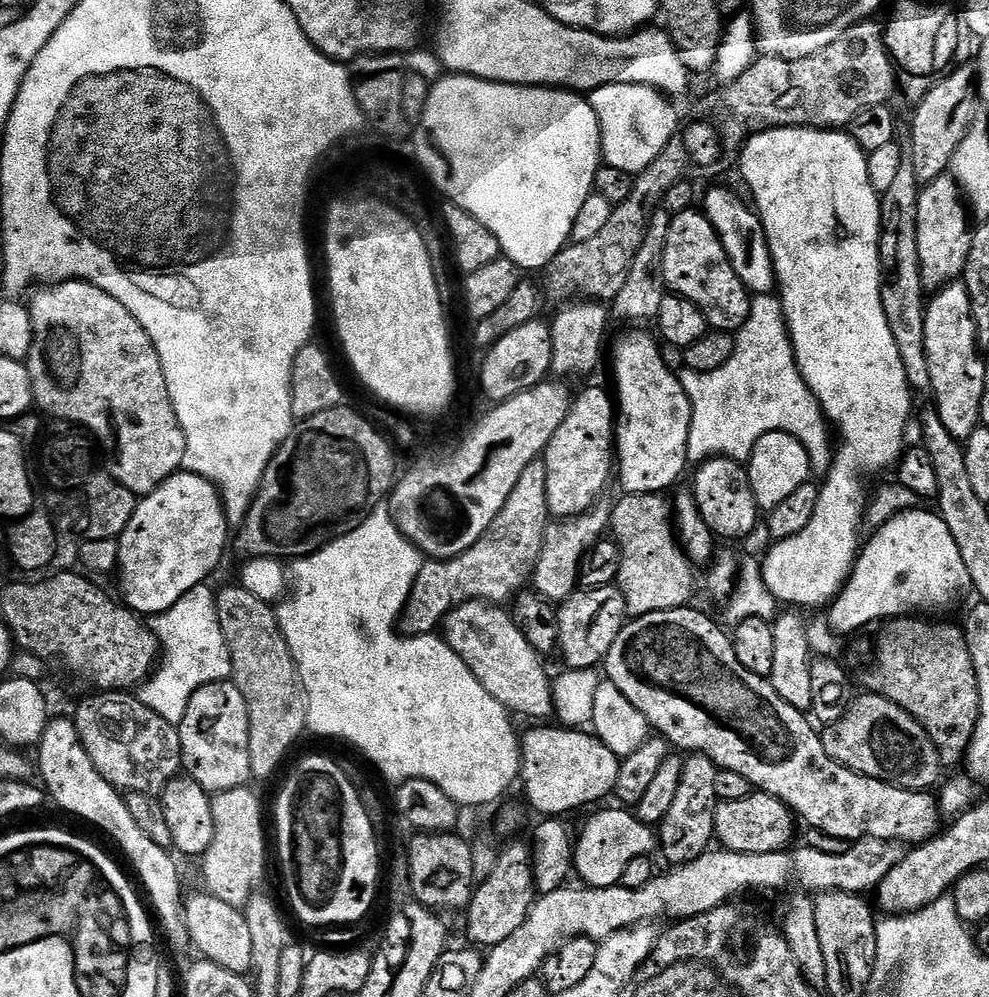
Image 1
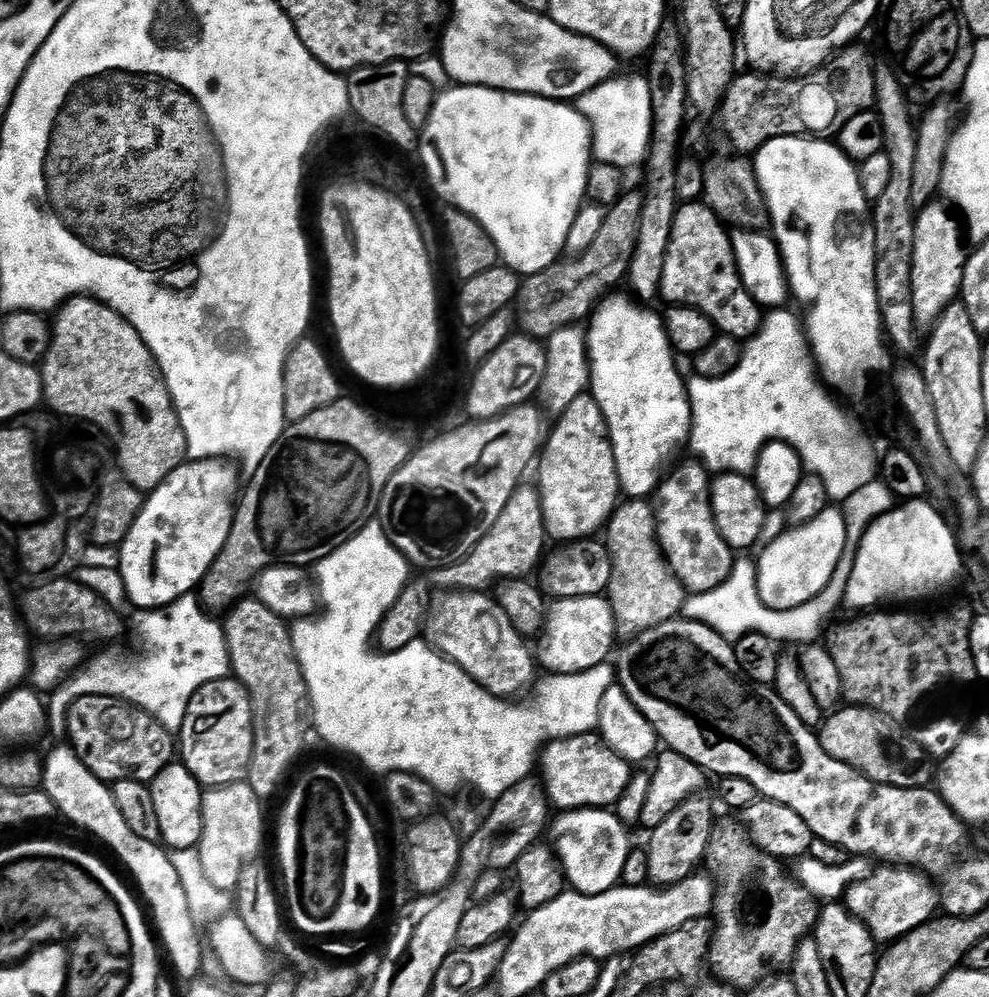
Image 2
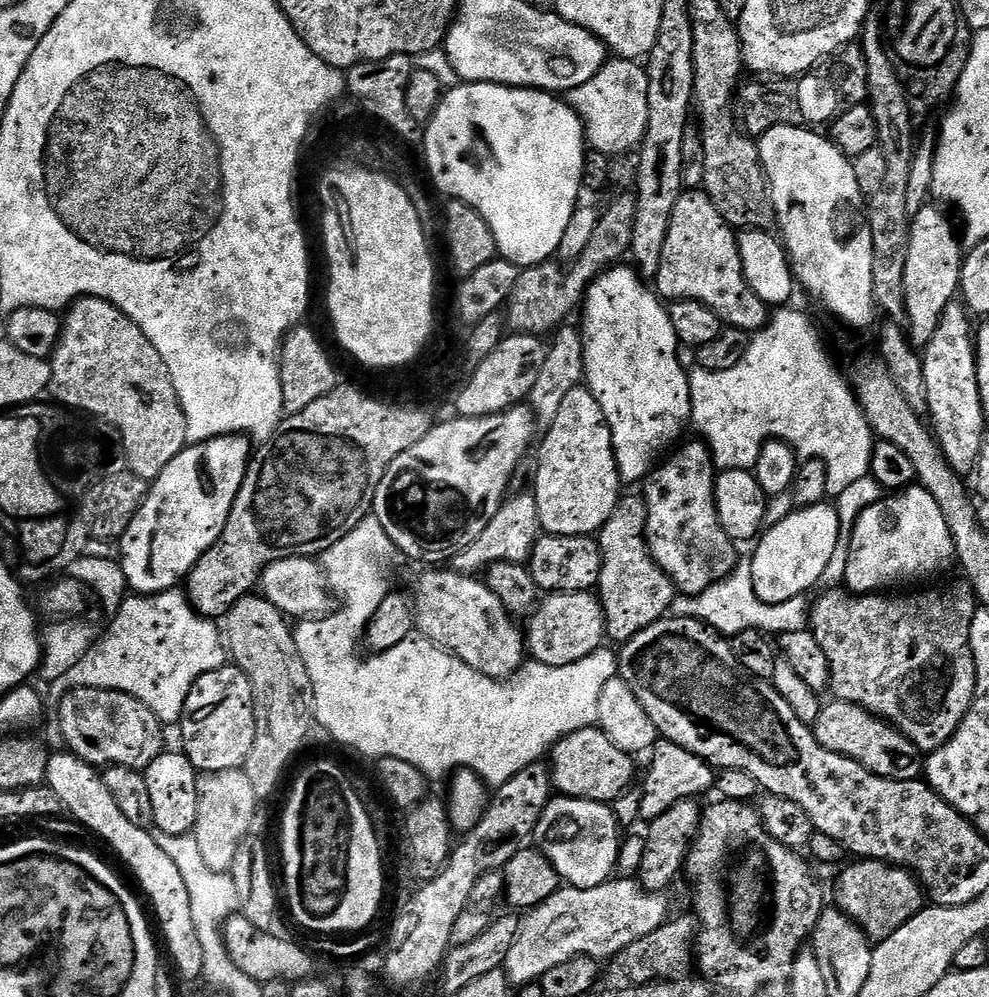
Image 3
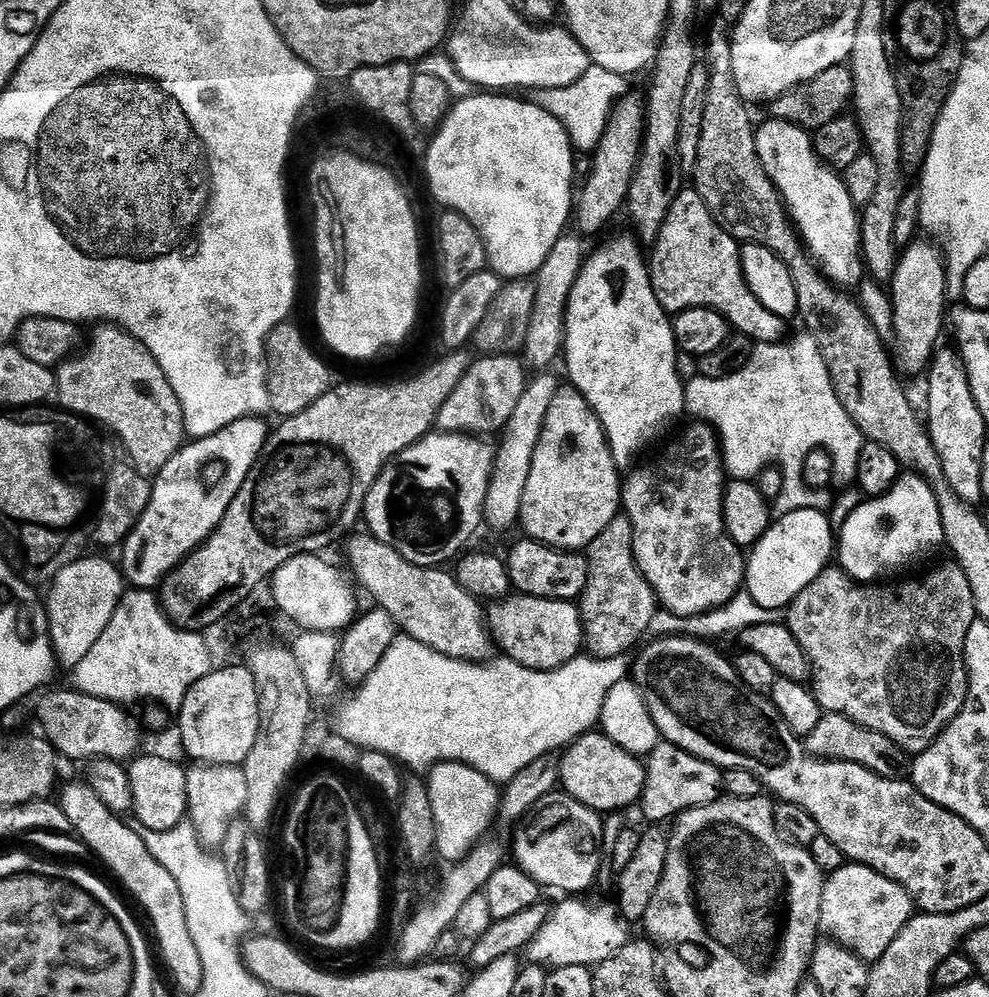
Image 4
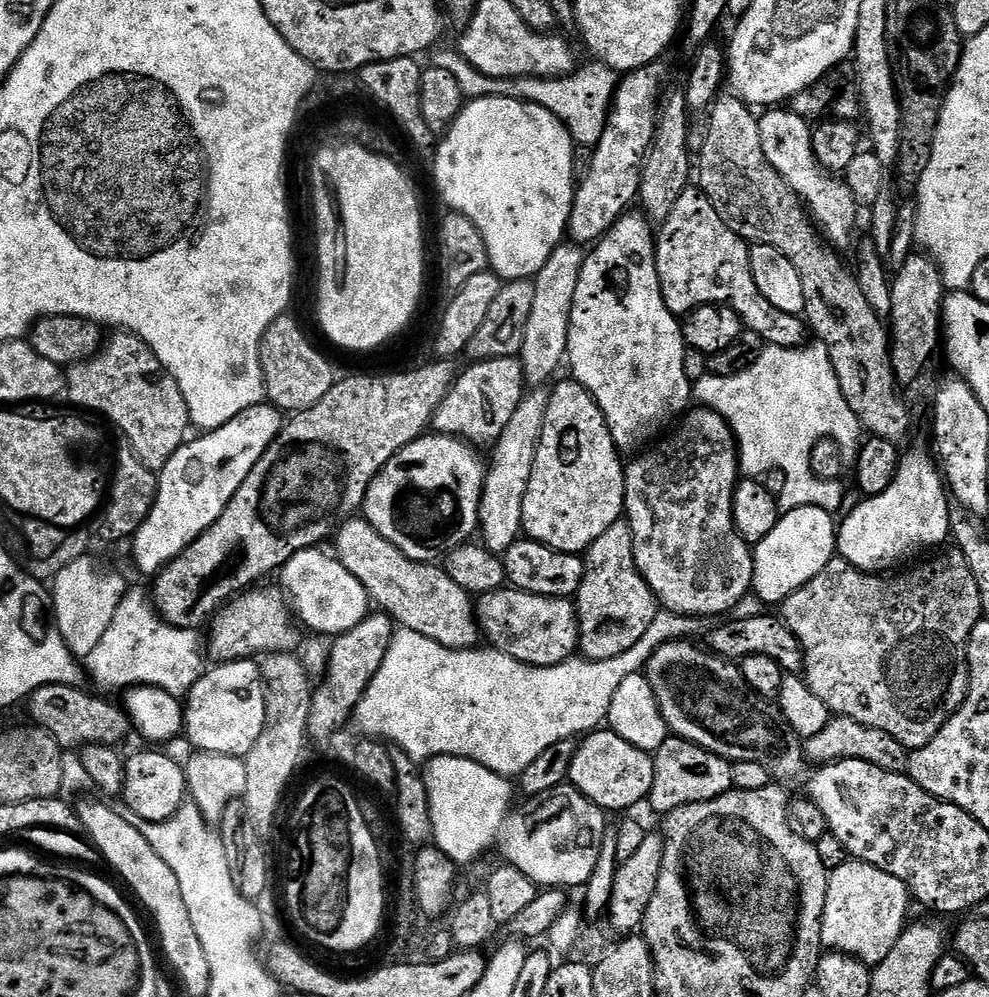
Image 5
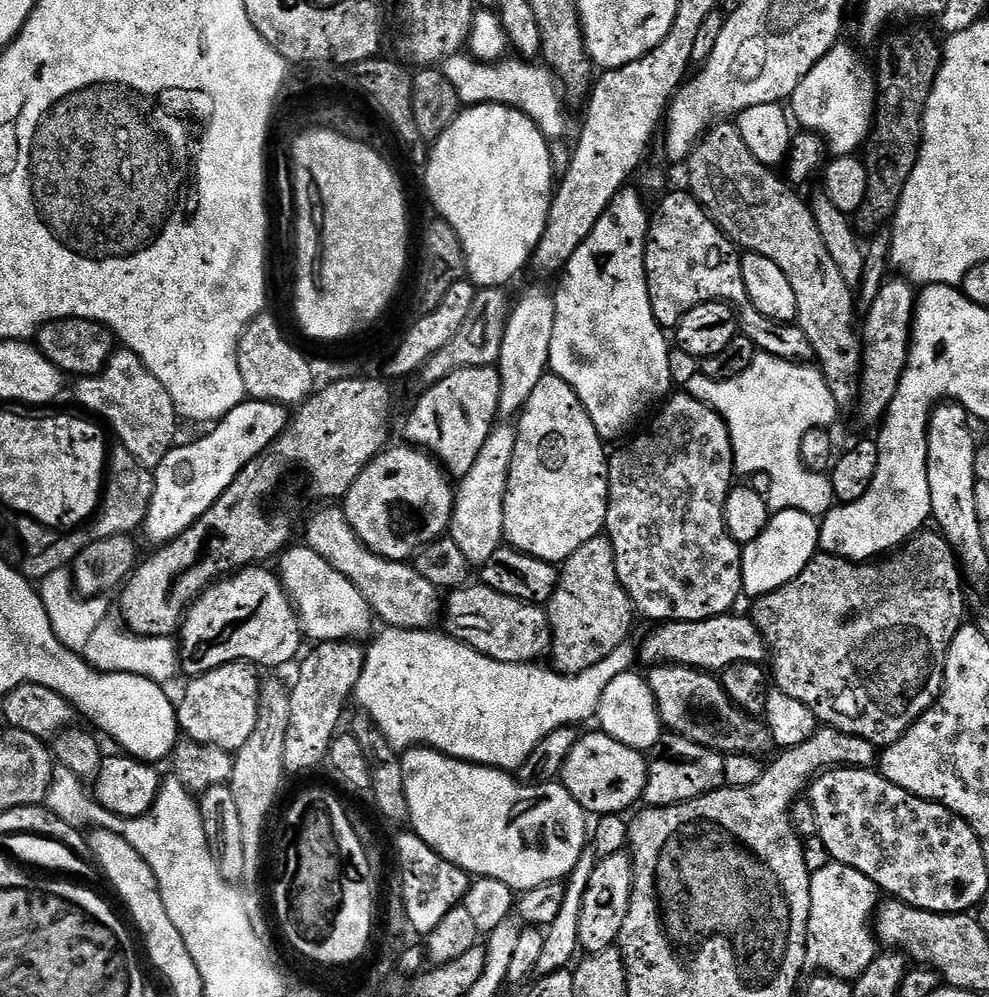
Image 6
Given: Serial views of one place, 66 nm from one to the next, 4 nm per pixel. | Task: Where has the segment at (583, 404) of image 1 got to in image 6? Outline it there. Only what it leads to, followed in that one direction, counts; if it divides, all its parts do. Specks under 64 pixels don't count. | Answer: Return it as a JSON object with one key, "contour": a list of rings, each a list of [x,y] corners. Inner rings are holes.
{"contour":[[[545,374],[540,379],[538,386],[534,386],[534,394],[530,394],[523,412],[519,413],[519,420],[520,424],[518,423],[515,427],[516,449],[512,455],[512,470],[508,479],[508,493],[504,503],[504,539],[512,548],[556,566],[570,559],[574,554],[574,550],[586,546],[586,542],[590,542],[605,531],[608,523],[608,462],[610,456],[607,451],[604,453],[604,448],[606,448],[605,441],[600,439],[598,430],[594,426],[586,406],[582,406],[582,402],[575,390],[566,381],[557,376]]]}

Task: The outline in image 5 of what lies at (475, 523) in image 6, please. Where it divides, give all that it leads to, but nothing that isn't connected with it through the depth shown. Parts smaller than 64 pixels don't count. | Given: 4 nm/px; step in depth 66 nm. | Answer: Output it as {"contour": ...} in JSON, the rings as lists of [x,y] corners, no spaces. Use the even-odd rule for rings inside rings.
{"contour":[[[540,390],[525,395],[514,410],[514,418],[506,422],[500,437],[494,442],[492,461],[487,461],[484,488],[480,492],[478,536],[489,552],[504,554],[516,542],[522,532],[520,523],[521,502],[528,491],[528,478],[532,473],[532,457],[536,453],[536,441],[544,424],[544,411],[548,408],[548,396]]]}

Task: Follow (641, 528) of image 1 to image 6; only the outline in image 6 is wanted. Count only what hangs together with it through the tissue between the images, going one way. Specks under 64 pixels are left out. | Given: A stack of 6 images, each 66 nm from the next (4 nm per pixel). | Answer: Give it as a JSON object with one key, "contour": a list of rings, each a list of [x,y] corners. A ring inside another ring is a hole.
{"contour":[[[607,535],[596,536],[586,546],[574,550],[571,558],[563,561],[559,584],[550,601],[553,626],[550,660],[556,671],[585,672],[618,650],[631,637],[628,635],[632,632],[632,612],[632,597],[618,578],[616,555]]]}

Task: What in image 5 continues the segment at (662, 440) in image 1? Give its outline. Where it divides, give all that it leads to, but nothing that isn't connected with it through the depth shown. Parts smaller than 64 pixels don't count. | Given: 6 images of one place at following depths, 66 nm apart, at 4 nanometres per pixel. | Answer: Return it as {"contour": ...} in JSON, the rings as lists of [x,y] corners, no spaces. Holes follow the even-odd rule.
{"contour":[[[623,214],[617,217],[616,221],[612,223],[612,227],[591,245],[590,251],[584,257],[584,265],[582,265],[578,274],[577,282],[574,286],[572,306],[568,311],[566,364],[572,367],[572,373],[570,373],[571,379],[575,383],[582,385],[592,395],[594,402],[600,407],[604,415],[604,422],[612,435],[612,440],[616,444],[617,449],[620,450],[636,447],[636,449],[639,449],[641,446],[655,441],[665,431],[664,423],[672,419],[672,421],[675,421],[681,414],[689,411],[690,405],[694,400],[694,384],[691,379],[688,381],[688,374],[684,370],[684,352],[686,353],[686,345],[684,343],[682,324],[677,317],[673,316],[672,311],[668,309],[660,294],[653,229],[648,229],[650,227],[649,221],[643,215],[632,215]]]}

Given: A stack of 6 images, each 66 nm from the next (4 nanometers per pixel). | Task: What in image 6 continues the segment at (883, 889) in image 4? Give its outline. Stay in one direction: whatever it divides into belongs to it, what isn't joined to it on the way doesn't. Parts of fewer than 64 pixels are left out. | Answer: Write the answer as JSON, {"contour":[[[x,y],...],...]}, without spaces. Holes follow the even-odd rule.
{"contour":[[[829,862],[812,873],[810,888],[812,905],[810,906],[810,952],[821,973],[840,976],[846,981],[858,978],[876,961],[878,955],[878,936],[874,931],[874,917],[882,900],[881,889],[866,874],[845,864]]]}

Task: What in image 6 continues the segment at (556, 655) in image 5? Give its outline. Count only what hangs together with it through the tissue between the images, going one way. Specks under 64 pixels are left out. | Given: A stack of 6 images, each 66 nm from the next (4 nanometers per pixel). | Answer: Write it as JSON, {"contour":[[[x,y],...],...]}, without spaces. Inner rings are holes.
{"contour":[[[483,582],[451,589],[446,596],[446,620],[447,616],[447,631],[455,639],[498,662],[530,664],[539,656],[547,657],[552,647],[552,621],[539,603],[508,597]]]}

